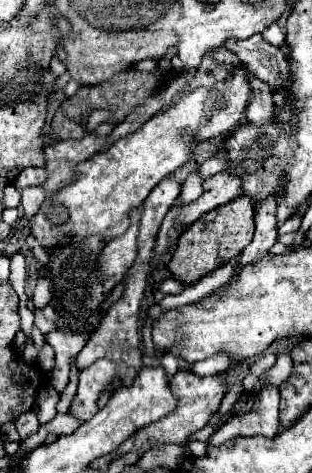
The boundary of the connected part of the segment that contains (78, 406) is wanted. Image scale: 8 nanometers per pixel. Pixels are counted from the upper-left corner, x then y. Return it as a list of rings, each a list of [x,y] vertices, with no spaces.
[[[98,359],[80,373],[78,391],[70,405],[70,415],[74,419],[86,421],[98,411],[98,399],[106,387],[114,385],[118,379],[118,365],[110,359]]]

